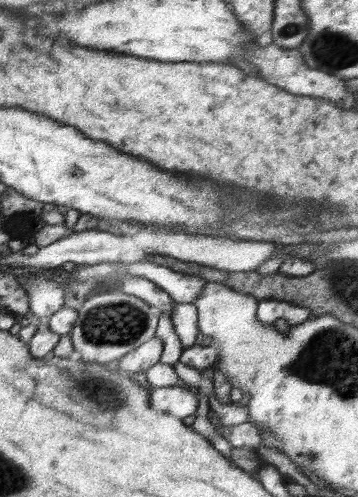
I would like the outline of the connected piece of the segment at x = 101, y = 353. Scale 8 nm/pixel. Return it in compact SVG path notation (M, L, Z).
M122 290L91 295L78 310L72 326L72 344L76 357L84 362L108 364L134 351L155 335L160 310Z

